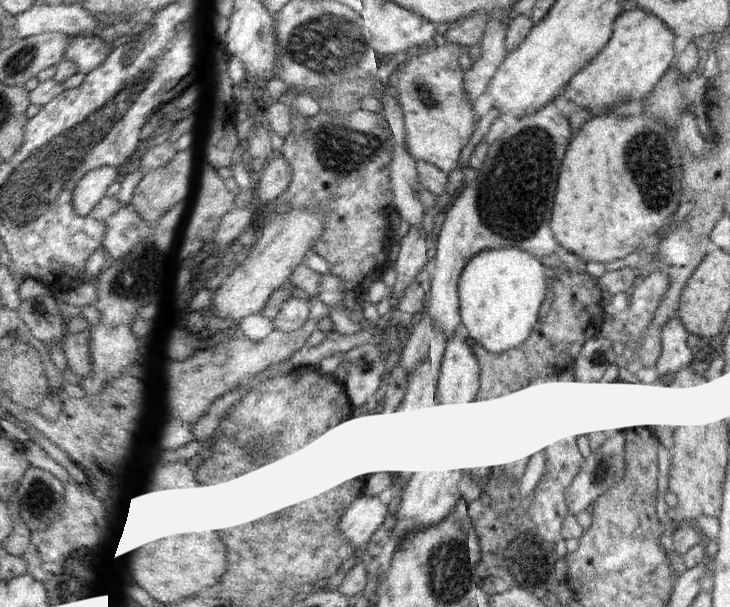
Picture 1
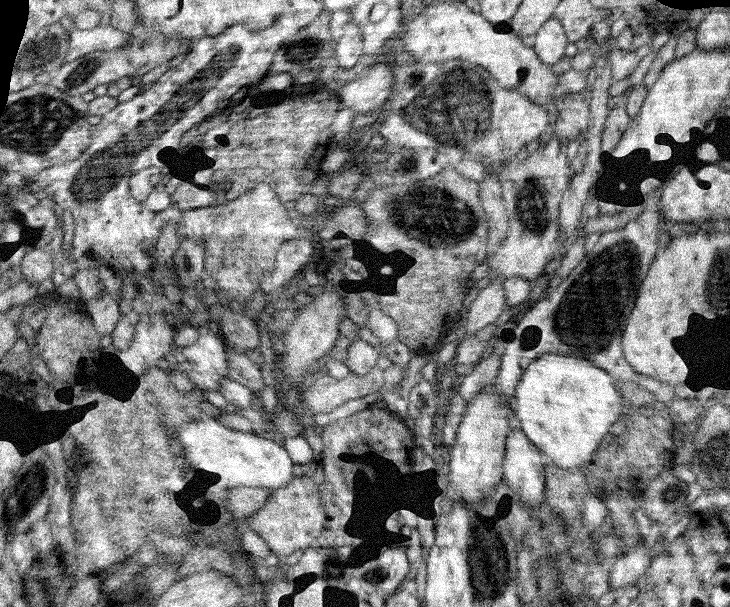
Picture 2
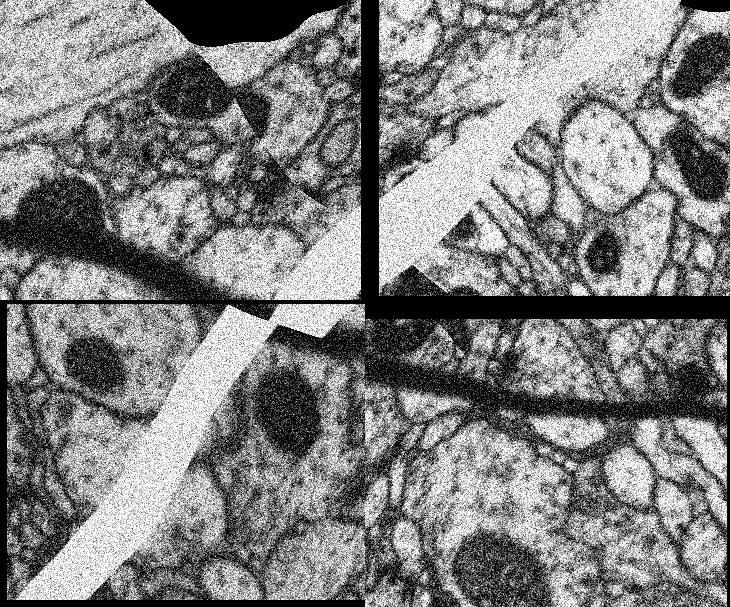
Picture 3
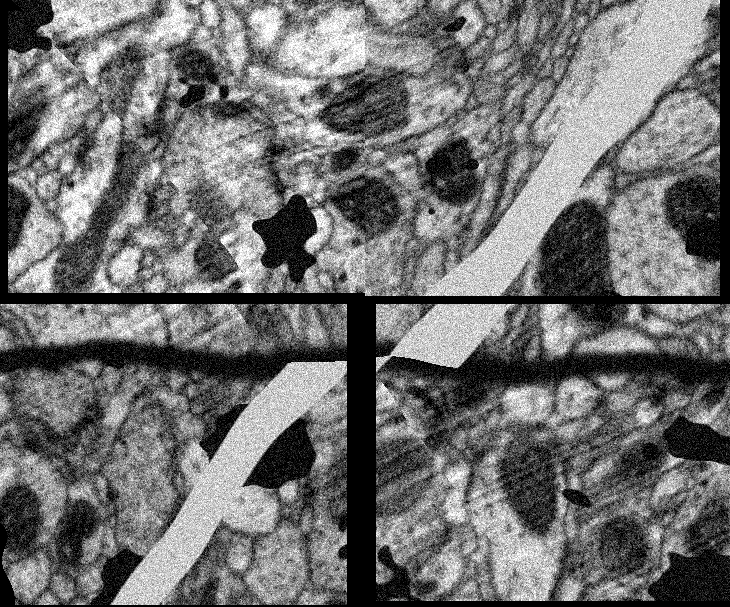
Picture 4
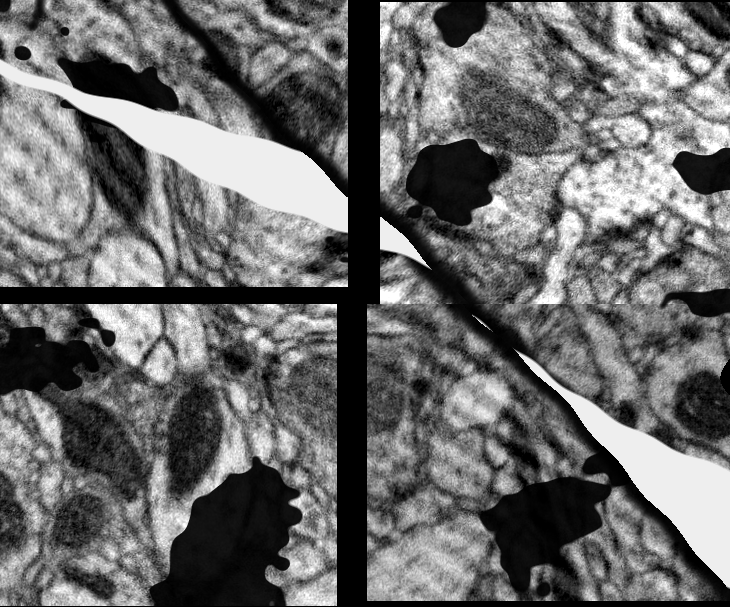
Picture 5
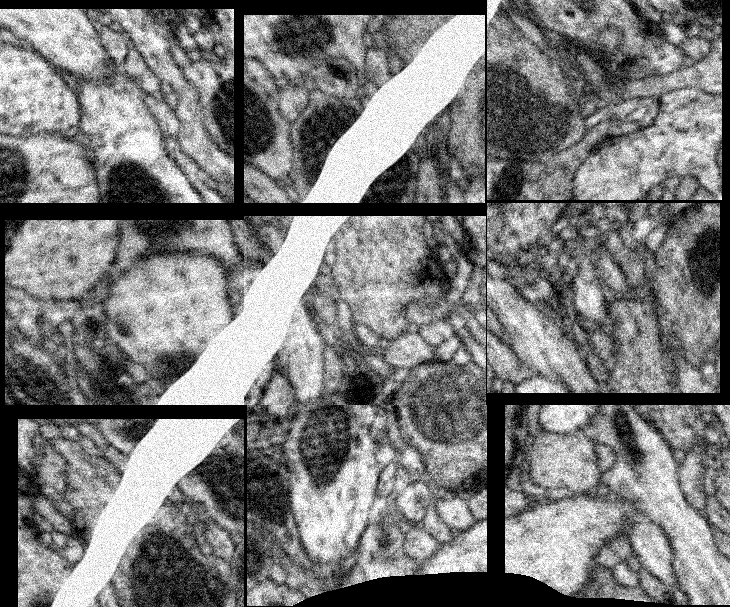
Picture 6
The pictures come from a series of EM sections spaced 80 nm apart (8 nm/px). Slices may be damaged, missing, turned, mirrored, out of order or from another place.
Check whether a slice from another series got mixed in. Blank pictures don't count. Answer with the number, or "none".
3

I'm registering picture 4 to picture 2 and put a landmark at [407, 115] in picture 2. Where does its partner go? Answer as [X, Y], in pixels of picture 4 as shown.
[326, 121]

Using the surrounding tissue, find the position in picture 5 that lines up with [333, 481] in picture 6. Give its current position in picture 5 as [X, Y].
[201, 465]

